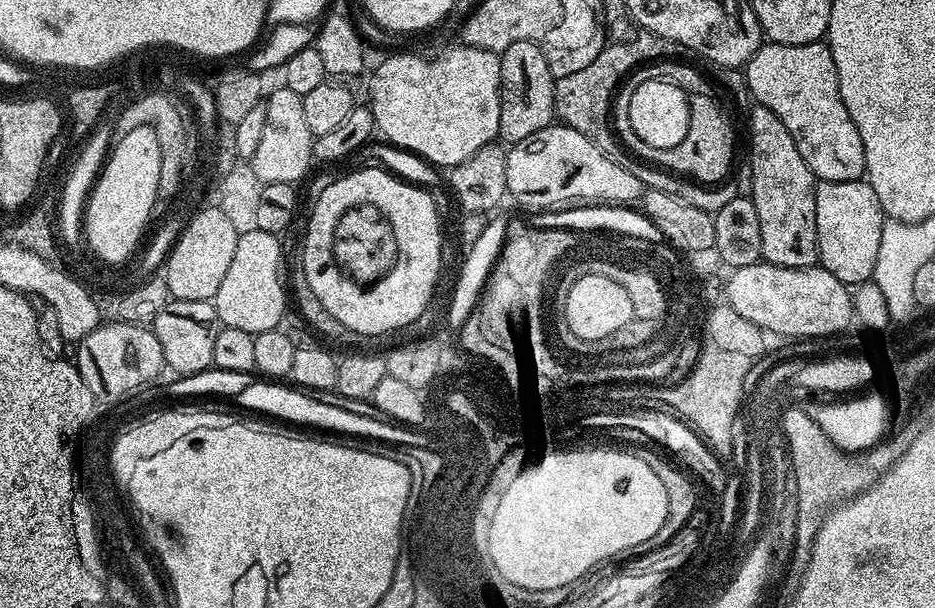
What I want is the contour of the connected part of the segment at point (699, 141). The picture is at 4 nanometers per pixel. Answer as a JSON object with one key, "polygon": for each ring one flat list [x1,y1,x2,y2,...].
{"polygon":[[698,94,689,99,690,126,686,130,686,138,682,138,678,146,670,146,666,150,658,150,658,146,646,146,646,142,642,142,642,138,634,134,634,126,630,126,630,120,624,120,624,96,619,98,620,108,612,105,610,113,612,127,621,145,636,159,703,186,716,186,714,184,718,183,728,171,729,173,733,171,732,159,736,156,736,132,732,129,723,106,715,100,715,95]]}

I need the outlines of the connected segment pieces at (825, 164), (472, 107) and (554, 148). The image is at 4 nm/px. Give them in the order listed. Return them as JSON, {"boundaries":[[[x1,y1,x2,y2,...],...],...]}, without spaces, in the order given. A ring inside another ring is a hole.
{"boundaries":[[[817,42,798,46,761,43,760,49,748,60,743,73,747,80,748,91,751,92,751,99,761,108,774,110,774,114,782,118,782,126,790,130,790,138,794,138,794,146,798,146,798,154,802,154,806,166,817,181,850,182,861,179,865,175,862,134,858,134,858,126,854,126,846,110,846,102,842,102,842,94,838,86,838,70,834,66,834,54,827,43]],[[457,43,456,48,448,48,445,52,437,54,433,60,427,60,424,56,411,56,410,53,404,52,401,56,388,56,376,69,372,72,372,101,370,107,372,117,376,123,375,131,385,136,389,145,395,146,401,150,407,150,417,157,429,160,432,164,441,164,444,170,450,169,456,164,466,162,466,158,470,158,474,154,478,154,478,150,482,150,482,146,493,143,500,135,500,58,499,55,490,50,482,50,474,46,466,46]],[[559,122,547,124,530,138,522,138,507,149,507,154,508,196,529,210,555,209,573,202,619,202,628,206,631,200,639,201,646,191,639,176,602,154,590,138]]]}

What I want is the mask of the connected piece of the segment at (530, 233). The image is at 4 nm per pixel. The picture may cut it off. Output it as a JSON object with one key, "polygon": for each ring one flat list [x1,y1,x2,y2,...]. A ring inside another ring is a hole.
{"polygon":[[509,219,508,229,506,230,504,246,492,272,485,282,483,292,488,296,486,302,486,318,482,320,482,330,496,330,490,324,496,320,502,328,504,320,508,320,508,308,516,306,518,310,518,300,526,300,526,304,532,302,541,303,541,280,544,272,547,272,548,266,559,256,564,248,572,244,572,231,566,229,536,229,529,222,524,220],[524,296,524,298,520,298],[486,324,486,328,484,328]]}

